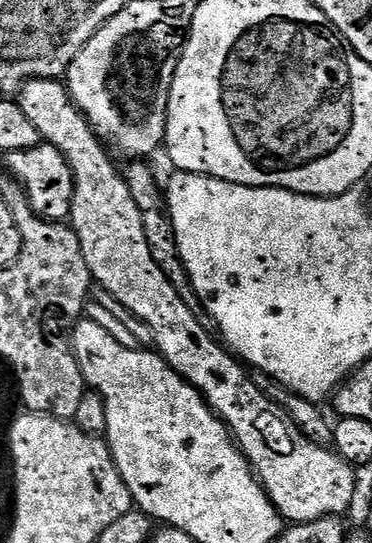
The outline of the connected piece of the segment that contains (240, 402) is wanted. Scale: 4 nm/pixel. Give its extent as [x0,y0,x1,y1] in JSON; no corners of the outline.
[17,78,356,524]

